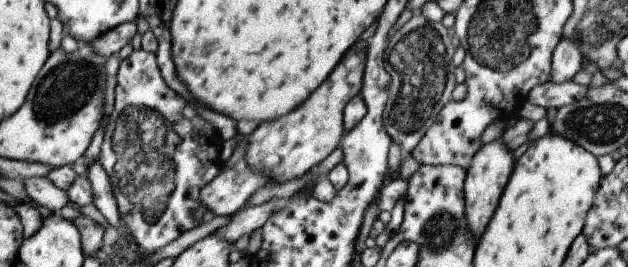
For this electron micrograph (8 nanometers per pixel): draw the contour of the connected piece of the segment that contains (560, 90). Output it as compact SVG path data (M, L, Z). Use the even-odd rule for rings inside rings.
M572 80L564 83L544 82L534 86L527 95L527 101L543 107L544 109L558 109L560 106L568 105L583 97L587 92L586 87L582 87Z

